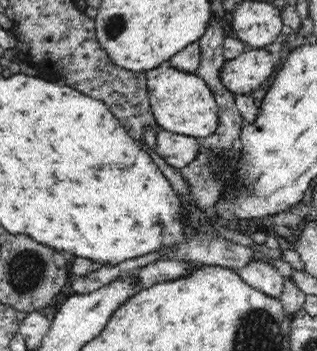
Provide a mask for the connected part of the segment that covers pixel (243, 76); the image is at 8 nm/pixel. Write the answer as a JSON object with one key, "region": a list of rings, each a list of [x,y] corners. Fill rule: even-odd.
{"region":[[[263,47],[249,50],[232,59],[226,60],[220,81],[235,96],[255,92],[275,70],[271,55]]]}

